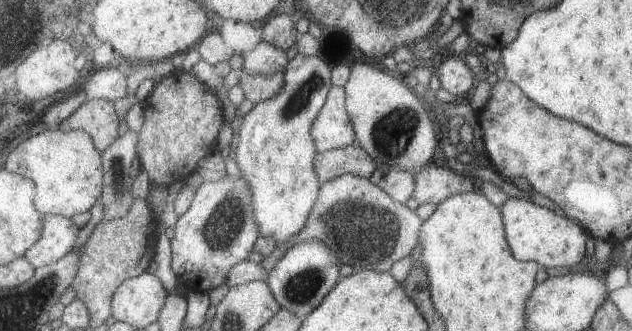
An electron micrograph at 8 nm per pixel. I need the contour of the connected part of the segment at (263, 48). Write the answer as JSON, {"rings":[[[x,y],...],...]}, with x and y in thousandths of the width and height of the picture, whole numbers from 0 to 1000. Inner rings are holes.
{"rings":[[[415,124],[400,154],[383,163],[388,178],[386,211],[397,227],[432,227],[438,218],[449,218],[457,181],[441,139]]]}

